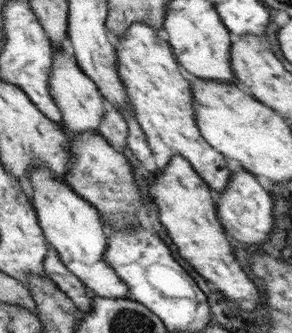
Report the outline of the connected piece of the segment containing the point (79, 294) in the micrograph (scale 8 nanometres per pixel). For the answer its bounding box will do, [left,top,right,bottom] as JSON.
[43,249,92,312]

